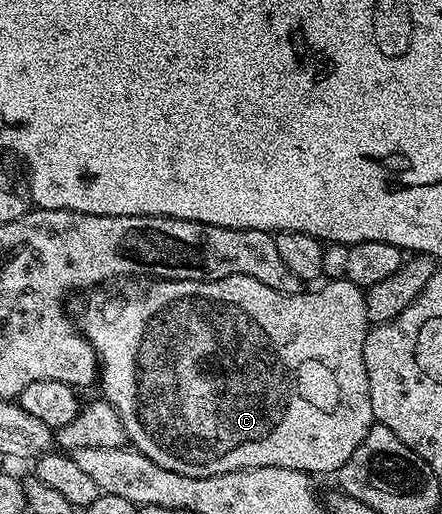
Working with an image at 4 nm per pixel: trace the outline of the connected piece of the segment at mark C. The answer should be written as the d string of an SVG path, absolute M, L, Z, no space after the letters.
M243 275L212 281L134 277L127 283L130 284L123 295L117 295L114 291L105 295L102 289L94 289L87 294L86 304L82 307L80 330L98 354L101 394L116 409L126 430L129 446L144 453L148 461L156 461L160 469L172 469L172 473L184 473L184 477L212 477L257 467L336 473L345 465L348 457L356 453L356 445L368 437L374 414L368 389L368 373L364 365L364 341L371 321L366 315L366 292L363 288L344 277L323 282L319 291L306 289L296 295L268 289L268 285L260 285L256 277Z

